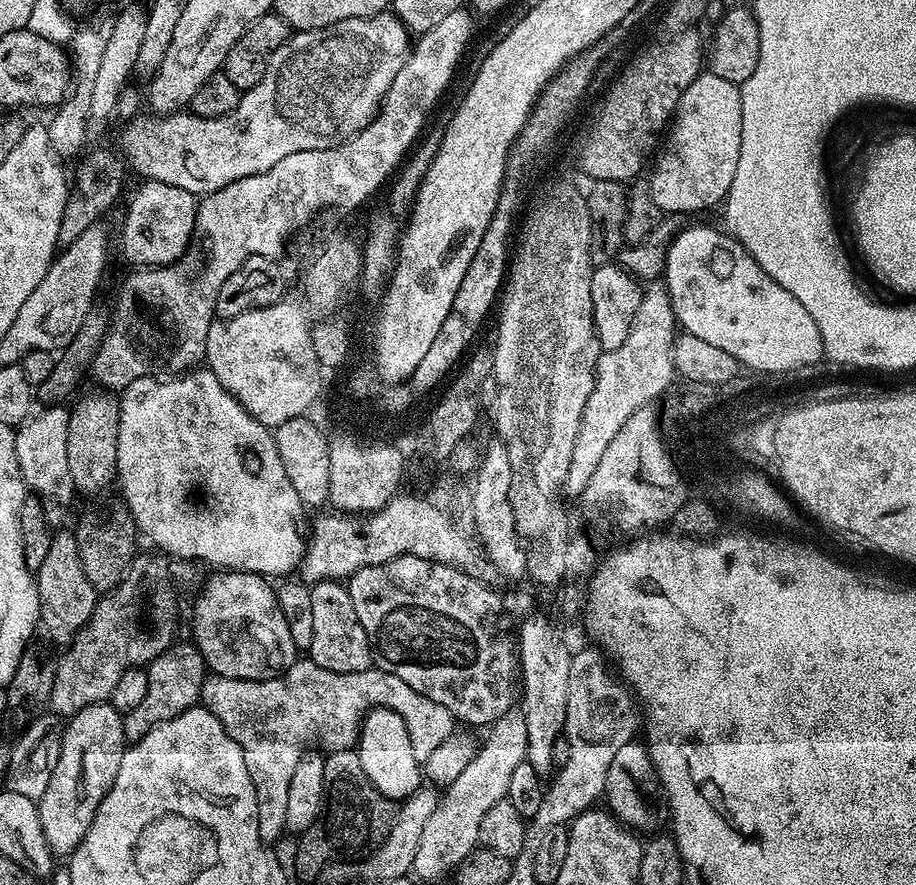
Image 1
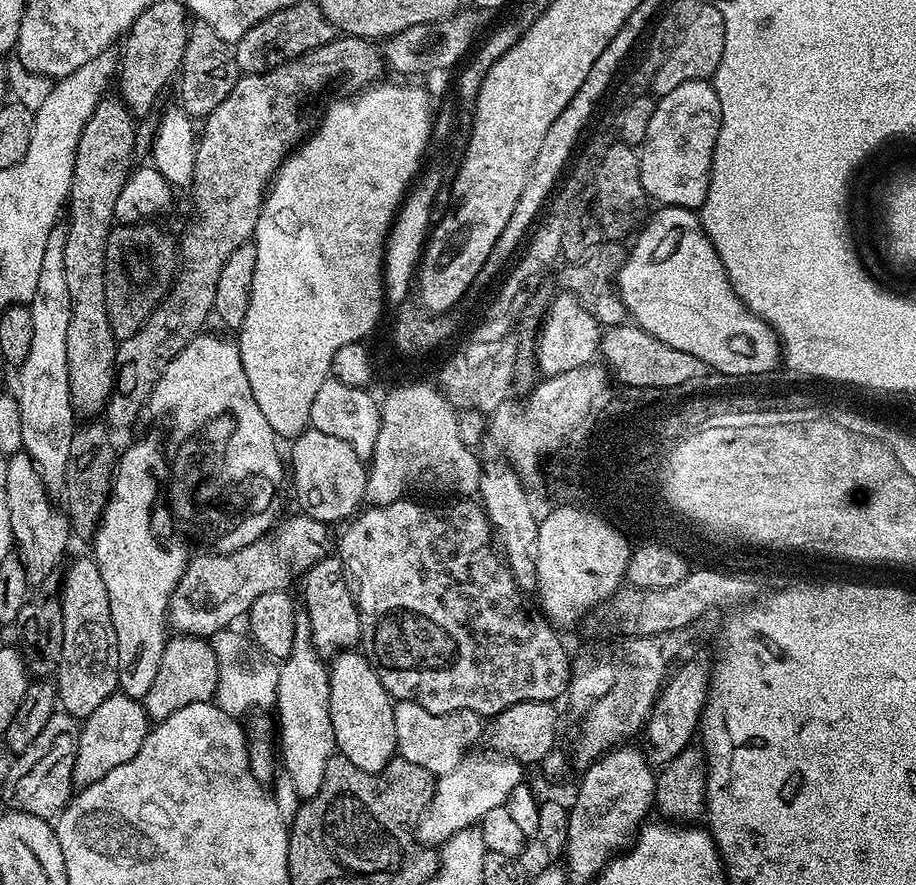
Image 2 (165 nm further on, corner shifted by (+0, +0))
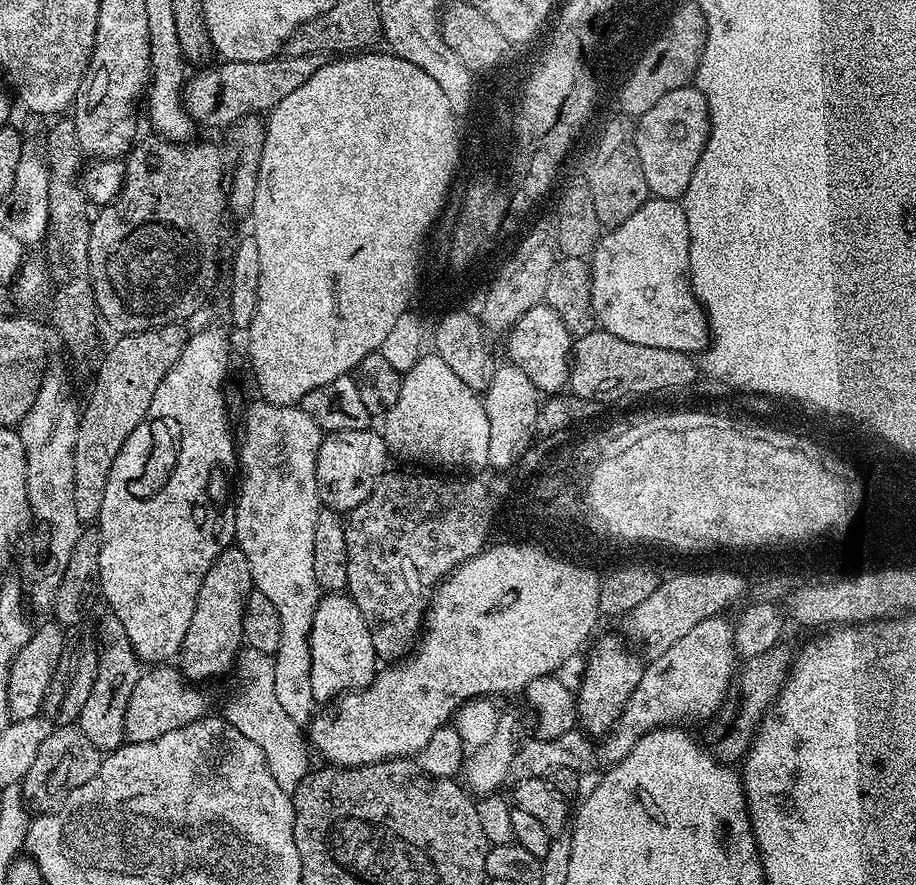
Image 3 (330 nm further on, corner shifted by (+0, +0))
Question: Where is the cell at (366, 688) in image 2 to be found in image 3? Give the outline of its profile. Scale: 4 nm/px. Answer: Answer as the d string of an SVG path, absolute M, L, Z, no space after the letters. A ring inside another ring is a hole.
M343 591L329 592L321 595L314 610L314 622L310 630L310 690L317 702L335 701L338 694L349 690L365 688L372 683L378 671L378 657L372 641L372 629L362 618L362 610L353 602L351 596Z

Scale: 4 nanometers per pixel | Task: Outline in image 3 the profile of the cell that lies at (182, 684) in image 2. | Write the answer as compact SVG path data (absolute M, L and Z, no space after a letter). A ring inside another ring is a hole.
M235 546L225 548L222 554L218 554L210 570L206 570L206 578L202 578L194 618L190 618L186 638L180 647L178 667L189 682L204 682L200 680L212 680L223 672L233 671L244 644L244 597L251 591L252 575L246 554Z

